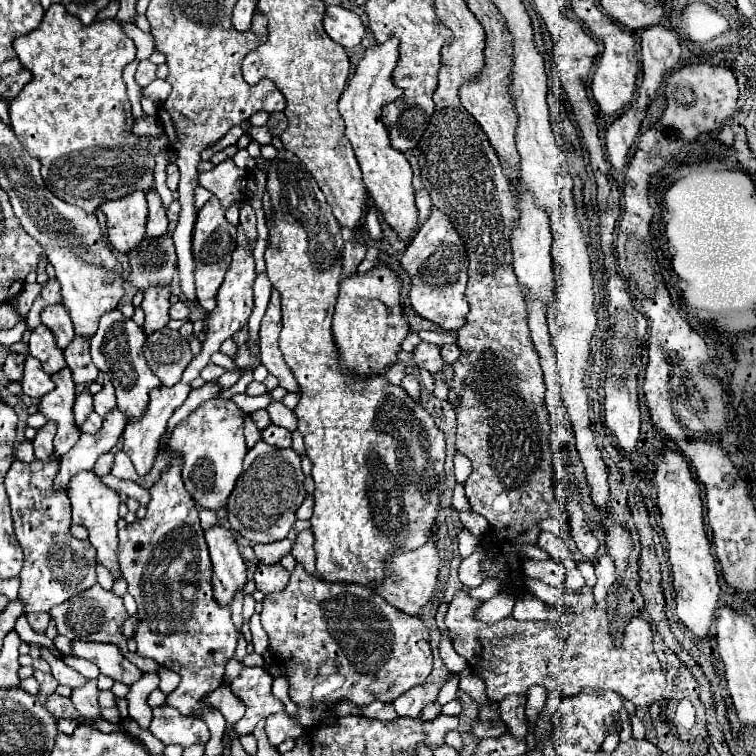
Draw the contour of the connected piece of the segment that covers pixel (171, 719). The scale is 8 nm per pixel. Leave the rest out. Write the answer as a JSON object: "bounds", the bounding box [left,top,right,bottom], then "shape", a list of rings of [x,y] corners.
{"bounds":[149,705,209,747],"shape":[[[169,705],[153,707],[153,721],[149,725],[149,731],[165,745],[177,743],[181,747],[189,747],[195,743],[205,745],[209,741],[209,729],[205,721],[183,717],[181,713],[177,713],[177,709]]]}

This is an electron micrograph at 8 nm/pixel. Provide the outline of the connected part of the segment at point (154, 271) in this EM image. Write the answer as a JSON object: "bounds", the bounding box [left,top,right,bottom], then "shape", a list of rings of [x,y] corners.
{"bounds":[127,235,175,291],"shape":[[[171,235],[159,239],[143,239],[137,249],[127,253],[129,281],[139,291],[149,285],[169,285],[175,271],[175,247]]]}

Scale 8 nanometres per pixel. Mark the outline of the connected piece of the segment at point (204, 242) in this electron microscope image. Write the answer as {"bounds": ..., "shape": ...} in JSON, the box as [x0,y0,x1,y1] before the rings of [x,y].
{"bounds":[193,197,237,311],"shape":[[[211,197],[197,215],[197,223],[193,229],[193,259],[195,259],[195,285],[197,285],[197,299],[199,305],[207,311],[213,311],[217,301],[217,289],[223,283],[223,277],[229,269],[231,253],[237,247],[235,241],[235,227],[225,219],[225,209],[221,209],[219,199]]]}

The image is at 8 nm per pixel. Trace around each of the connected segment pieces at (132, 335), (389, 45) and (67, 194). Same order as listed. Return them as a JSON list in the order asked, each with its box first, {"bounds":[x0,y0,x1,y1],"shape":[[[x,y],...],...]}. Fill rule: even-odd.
[{"bounds":[91,309,161,421],"shape":[[[119,309],[101,317],[99,329],[91,339],[93,363],[103,373],[109,373],[115,387],[115,395],[117,395],[117,407],[129,417],[129,421],[137,421],[143,417],[149,405],[151,389],[161,387],[161,381],[157,381],[157,377],[151,373],[143,357],[143,345],[145,345],[143,329],[135,325],[133,319],[127,319]]]},{"bounds":[339,37,417,239],"shape":[[[389,37],[385,43],[375,43],[373,47],[367,47],[365,57],[355,67],[339,99],[339,113],[345,121],[345,137],[349,139],[355,151],[357,163],[363,173],[363,183],[373,203],[381,209],[385,221],[399,233],[399,237],[409,239],[417,227],[411,165],[403,153],[391,149],[389,133],[381,121],[383,107],[401,97],[401,89],[397,89],[391,81],[395,63],[397,63],[397,37]]]},{"bounds":[9,3,167,213],"shape":[[[53,3],[43,21],[29,35],[17,37],[13,43],[19,61],[33,73],[33,79],[25,89],[9,103],[11,113],[11,129],[15,131],[19,143],[29,151],[29,155],[41,161],[41,177],[49,191],[63,199],[65,203],[73,203],[87,213],[93,213],[105,201],[121,199],[131,195],[133,191],[149,191],[153,189],[153,169],[155,155],[159,149],[167,147],[165,135],[159,137],[139,137],[133,133],[133,113],[127,97],[127,87],[123,83],[123,69],[129,61],[135,59],[135,45],[125,35],[123,27],[117,19],[93,21],[85,27],[77,17],[67,13],[67,9],[59,3]],[[129,141],[129,151],[85,151],[85,149],[115,149],[123,147]],[[81,155],[81,161],[89,161],[91,165],[83,167],[75,157]]]}]

